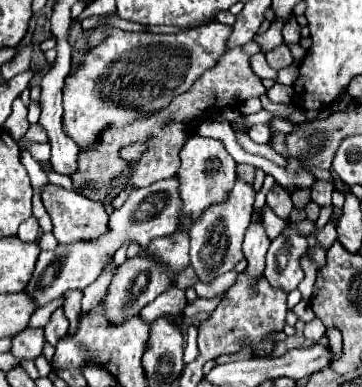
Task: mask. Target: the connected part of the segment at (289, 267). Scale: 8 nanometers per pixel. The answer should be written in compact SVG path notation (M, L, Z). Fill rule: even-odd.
M293 209L289 219L285 221L285 229L277 239L271 241L269 253L267 253L267 267L265 277L267 281L283 291L293 291L303 279L303 269L299 265L299 259L307 251L307 239L299 233L297 225L305 221L305 209Z

